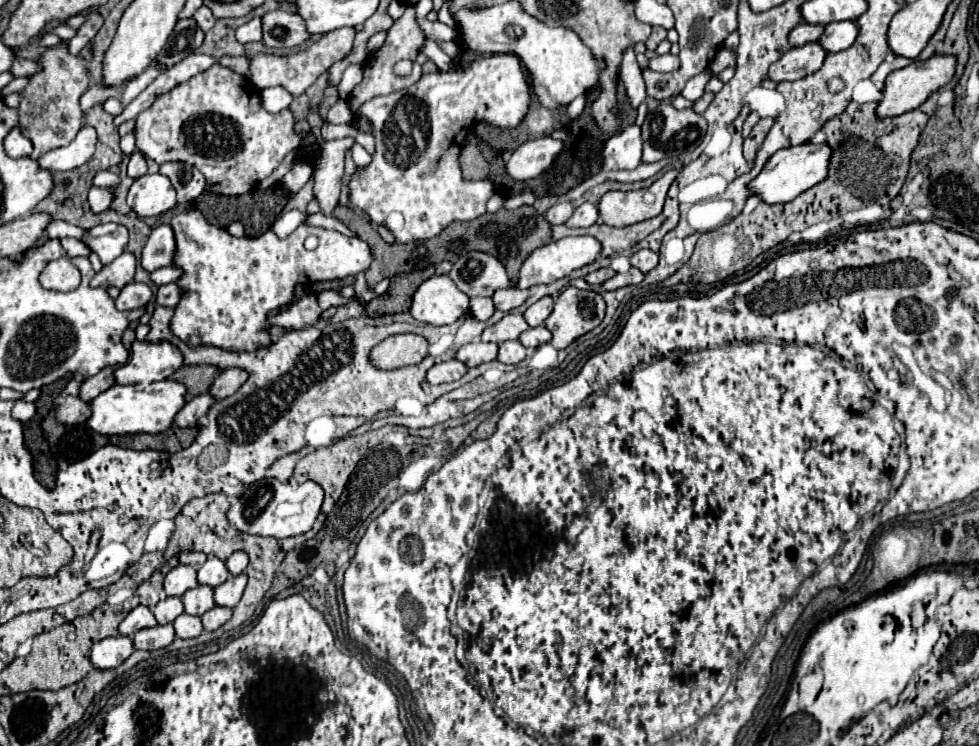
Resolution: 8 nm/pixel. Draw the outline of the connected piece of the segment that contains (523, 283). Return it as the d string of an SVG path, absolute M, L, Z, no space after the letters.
M568 236L562 240L550 242L526 258L526 262L520 268L518 288L530 288L536 284L550 284L554 280L560 280L560 278L568 276L572 270L592 264L600 252L602 252L602 244L592 236Z

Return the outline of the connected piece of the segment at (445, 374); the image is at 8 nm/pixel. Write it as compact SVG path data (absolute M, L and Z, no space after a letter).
M452 358L452 360L446 360L446 362L440 362L440 364L432 366L428 370L426 378L428 378L430 384L444 384L444 382L460 380L466 372L468 372L468 368L460 360Z

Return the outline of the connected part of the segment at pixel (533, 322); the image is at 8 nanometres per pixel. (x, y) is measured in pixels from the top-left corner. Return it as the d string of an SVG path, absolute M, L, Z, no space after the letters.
M544 296L524 312L524 318L526 318L528 326L534 328L534 326L544 324L544 320L550 316L550 312L552 312L552 298Z

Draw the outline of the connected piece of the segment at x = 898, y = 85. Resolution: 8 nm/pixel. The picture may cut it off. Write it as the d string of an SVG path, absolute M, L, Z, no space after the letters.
M936 54L928 60L914 60L906 68L900 68L888 76L884 92L882 92L884 98L880 100L876 114L880 118L886 118L886 116L900 116L900 114L916 110L922 102L926 102L926 98L932 92L944 88L952 80L954 72L956 72L956 56L950 56L950 54Z

